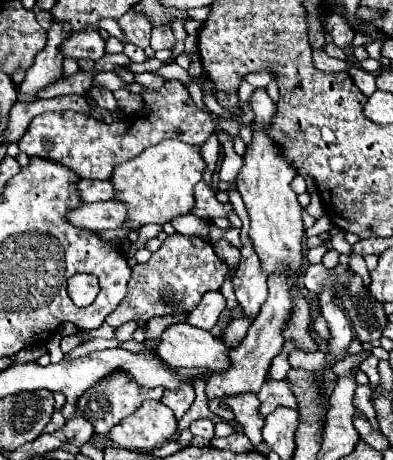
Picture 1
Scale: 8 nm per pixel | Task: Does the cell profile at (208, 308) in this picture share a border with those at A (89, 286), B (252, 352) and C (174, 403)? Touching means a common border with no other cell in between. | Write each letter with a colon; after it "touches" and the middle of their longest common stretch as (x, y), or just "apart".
A: apart
B: apart
C: apart

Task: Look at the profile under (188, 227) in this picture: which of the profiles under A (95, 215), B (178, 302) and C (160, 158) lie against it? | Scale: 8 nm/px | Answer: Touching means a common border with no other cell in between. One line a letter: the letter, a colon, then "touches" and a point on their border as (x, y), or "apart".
A: apart
B: touches (196, 236)
C: touches (179, 215)

